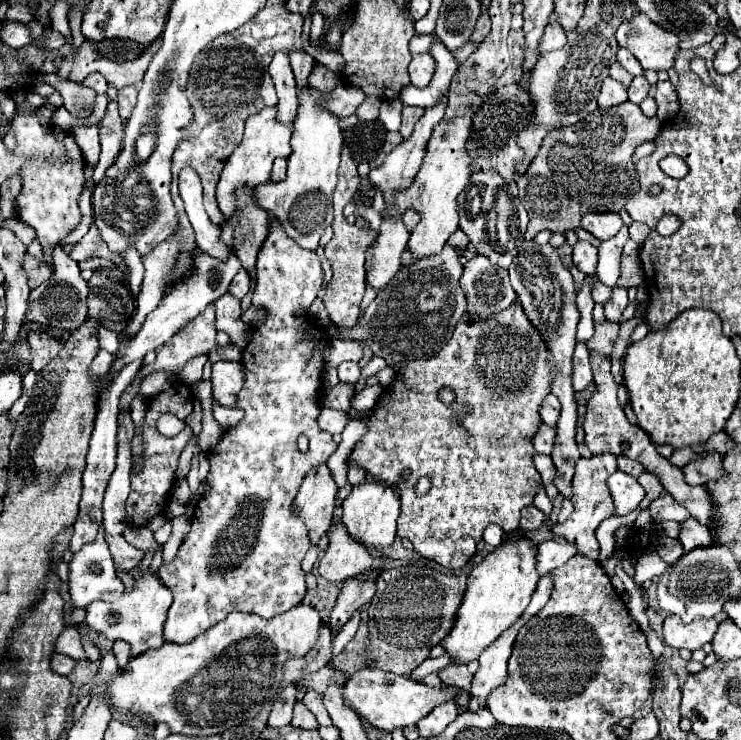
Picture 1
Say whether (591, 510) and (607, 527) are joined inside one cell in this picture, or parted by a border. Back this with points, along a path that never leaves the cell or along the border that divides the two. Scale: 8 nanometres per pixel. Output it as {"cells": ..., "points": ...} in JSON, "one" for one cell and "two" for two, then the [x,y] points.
{"cells":"two","points":[[599,562],[600,546],[598,544],[598,541],[596,540],[595,531],[597,527],[601,524],[601,522],[611,517],[612,515]]}

